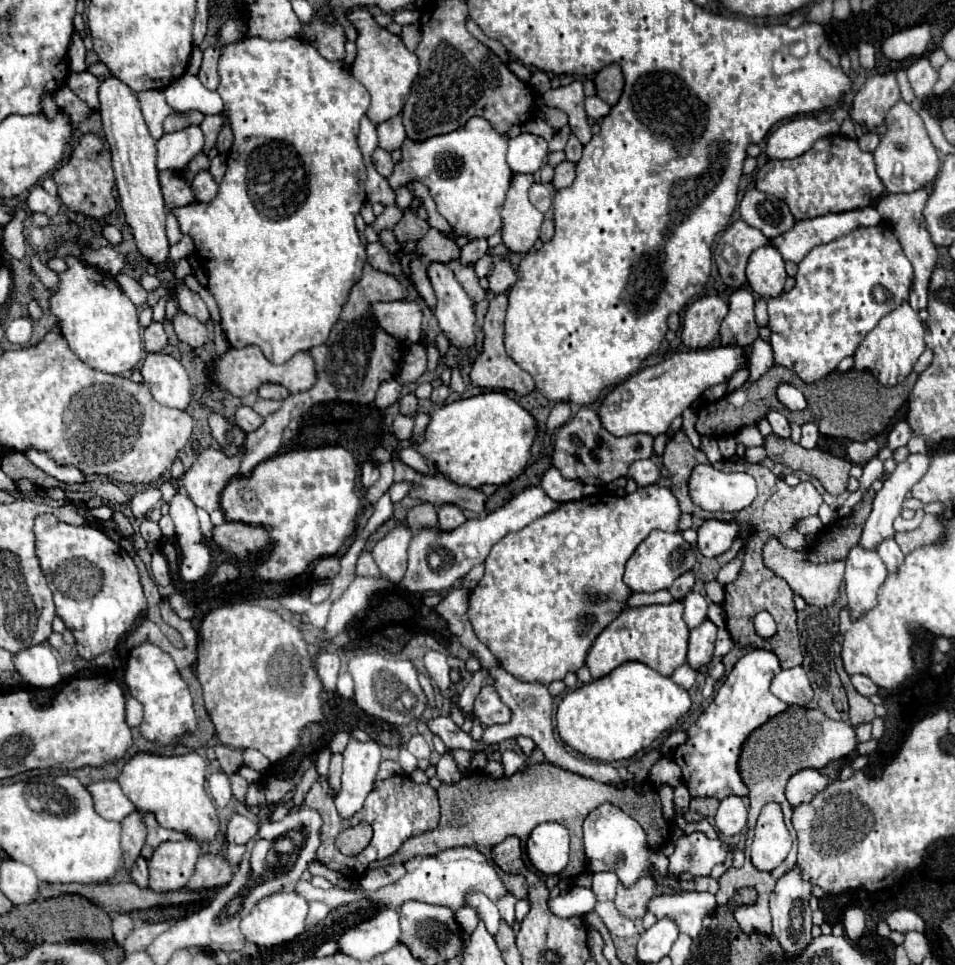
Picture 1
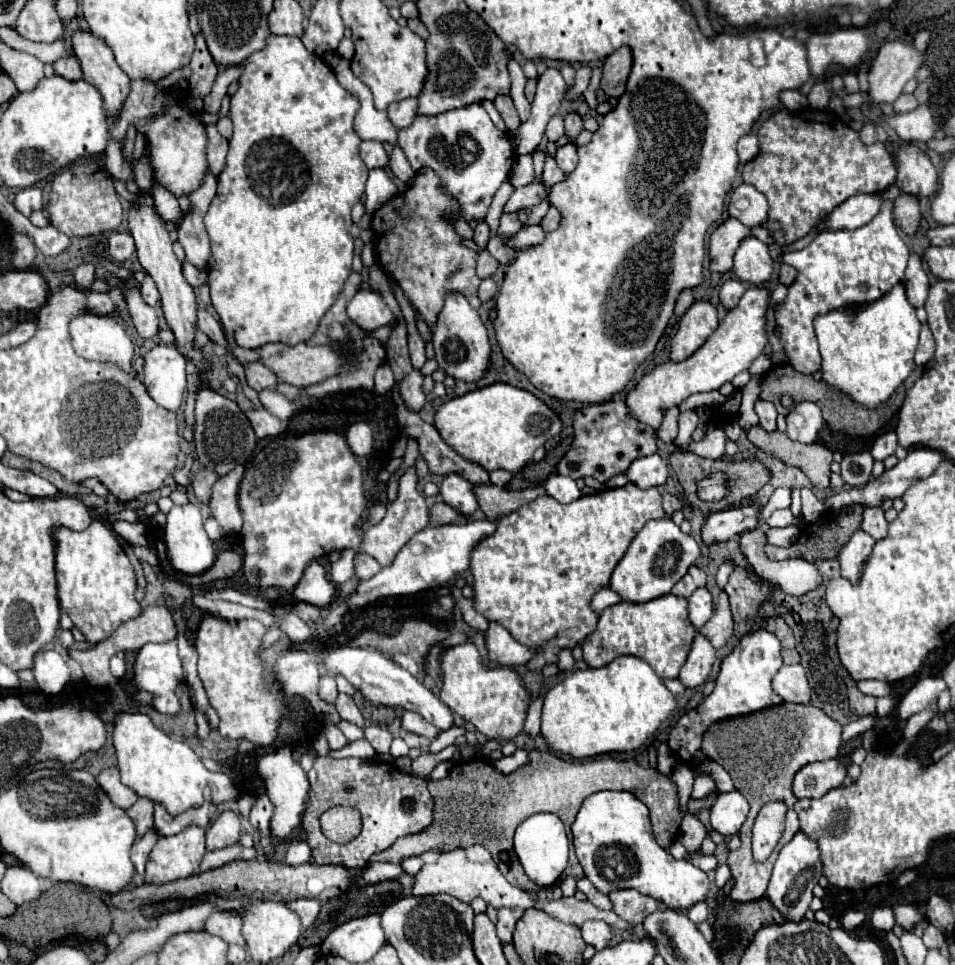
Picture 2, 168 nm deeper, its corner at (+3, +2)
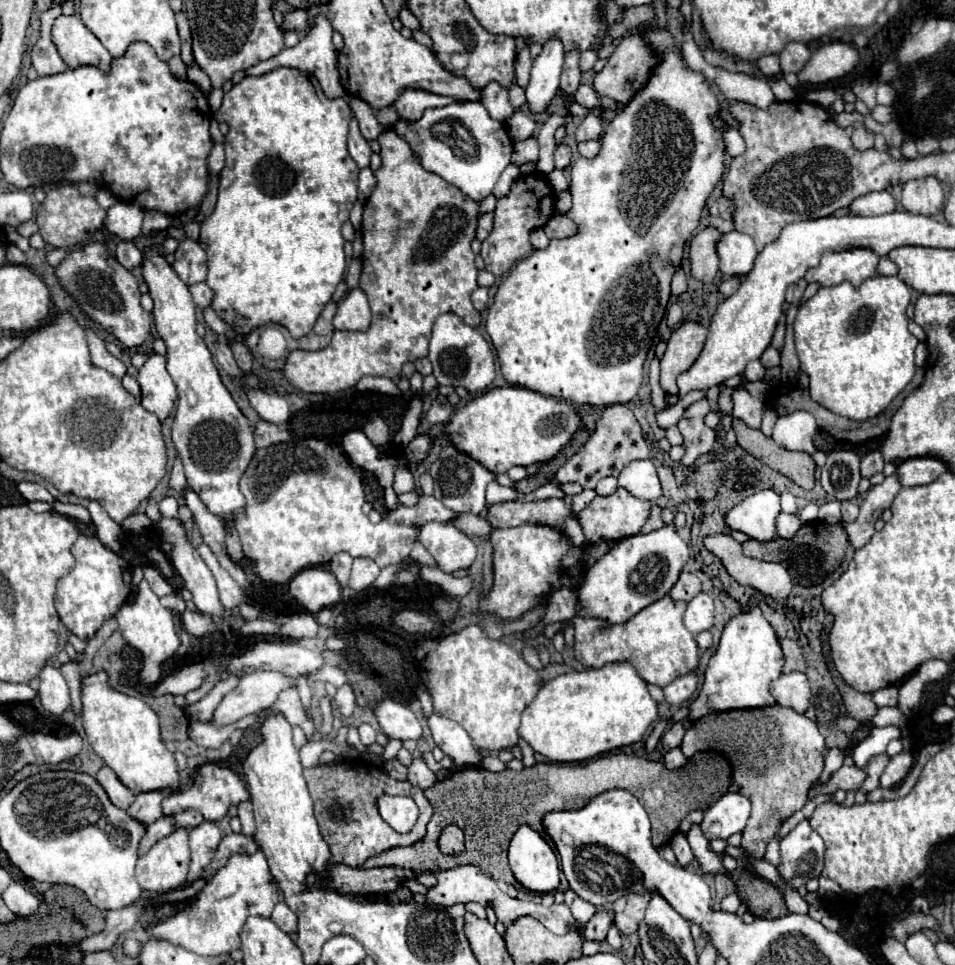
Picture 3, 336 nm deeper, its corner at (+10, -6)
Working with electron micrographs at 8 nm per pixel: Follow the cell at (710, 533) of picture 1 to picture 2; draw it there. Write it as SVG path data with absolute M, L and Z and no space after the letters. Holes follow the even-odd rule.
M743 504L739 508L729 508L723 512L713 512L707 516L701 538L705 546L727 542L733 536L743 534L745 530L753 530L757 526L757 508L753 504Z

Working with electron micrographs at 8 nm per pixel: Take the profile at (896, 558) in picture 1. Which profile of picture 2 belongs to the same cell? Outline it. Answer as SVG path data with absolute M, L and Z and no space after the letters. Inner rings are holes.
M865 508L861 528L875 540L883 540L883 536L887 536L887 528L889 528L889 522L883 516L883 508Z

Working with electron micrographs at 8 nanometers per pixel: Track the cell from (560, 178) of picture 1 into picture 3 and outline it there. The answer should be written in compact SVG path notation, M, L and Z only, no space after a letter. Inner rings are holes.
M560 144L554 152L554 162L556 162L556 168L564 170L568 164L570 164L570 158L572 158L572 150L568 144Z

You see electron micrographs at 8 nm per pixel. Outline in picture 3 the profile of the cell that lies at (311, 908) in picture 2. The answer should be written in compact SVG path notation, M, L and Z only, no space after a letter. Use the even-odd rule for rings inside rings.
M278 902L278 904L274 906L274 912L272 912L270 918L272 918L272 920L276 922L276 926L278 926L280 930L284 930L286 934L296 932L296 914L294 914L284 902Z

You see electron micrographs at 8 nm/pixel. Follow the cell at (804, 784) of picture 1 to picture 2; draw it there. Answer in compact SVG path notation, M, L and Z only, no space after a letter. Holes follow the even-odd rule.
M839 760L811 762L803 766L793 780L795 798L821 798L831 788L841 786L847 768Z

